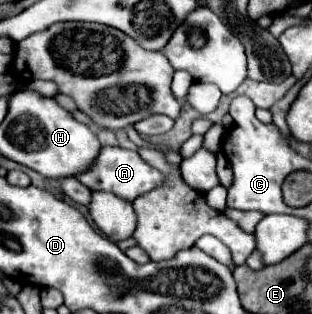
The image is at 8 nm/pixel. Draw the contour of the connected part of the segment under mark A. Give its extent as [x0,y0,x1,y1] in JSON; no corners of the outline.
[78,147,162,201]

